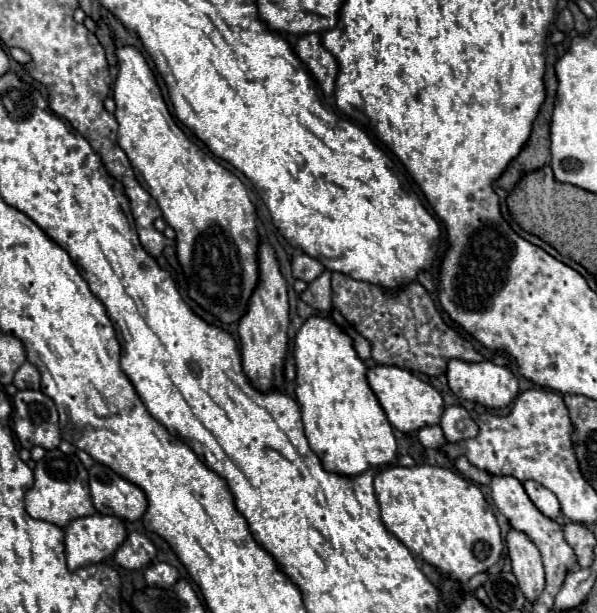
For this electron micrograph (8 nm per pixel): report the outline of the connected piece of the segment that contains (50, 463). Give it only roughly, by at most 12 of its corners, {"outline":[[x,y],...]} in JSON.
{"outline":[[47,452],[25,494],[31,518],[65,528],[97,512],[75,454]]}

